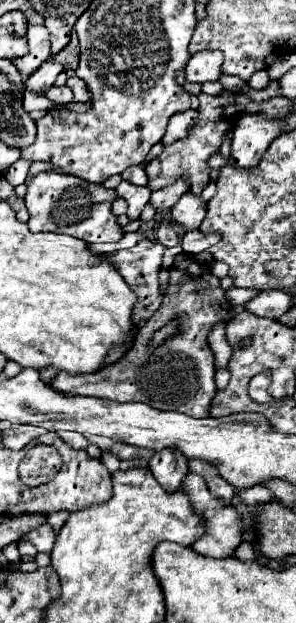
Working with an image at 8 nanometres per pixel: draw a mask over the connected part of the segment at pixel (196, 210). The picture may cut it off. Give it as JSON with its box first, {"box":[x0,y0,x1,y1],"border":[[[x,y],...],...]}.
{"box":[171,192,207,232],"border":[[[187,192],[173,208],[171,208],[171,220],[181,224],[187,232],[197,230],[205,218],[207,202],[201,196],[195,196]]]}

